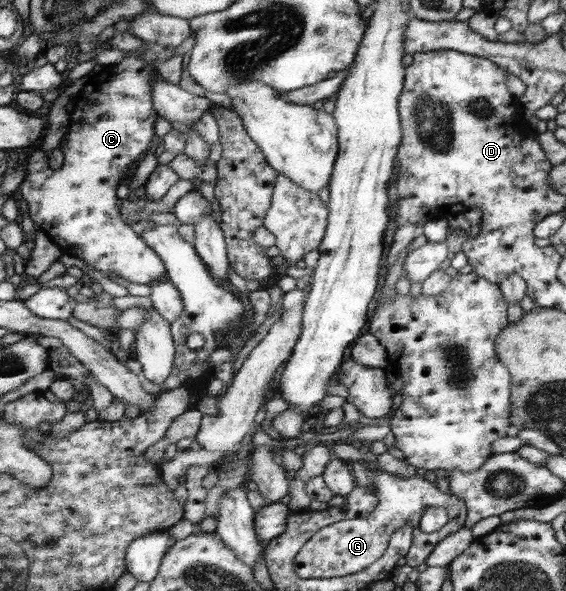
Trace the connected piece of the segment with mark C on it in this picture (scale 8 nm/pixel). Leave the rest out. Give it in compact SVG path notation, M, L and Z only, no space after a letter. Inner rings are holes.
M145 42L145 47L138 49L138 52L129 53L129 55L120 63L115 65L106 66L99 68L94 71L90 76L88 83L86 83L84 89L76 97L73 103L73 108L69 114L69 124L67 127L67 132L62 139L60 144L60 151L57 157L47 156L41 150L31 150L27 153L25 165L25 178L24 181L19 185L18 195L26 200L28 205L28 212L32 221L38 225L39 229L42 230L46 235L61 248L64 253L78 257L82 259L86 265L90 265L100 271L102 275L107 276L108 273L116 273L120 277L127 279L130 283L140 283L140 285L152 285L152 283L157 283L157 281L163 281L163 279L168 278L168 271L165 267L163 259L152 249L148 247L147 243L144 243L143 236L136 233L132 227L128 227L122 219L120 219L120 204L118 203L118 197L116 197L116 187L120 185L120 179L126 175L128 171L128 165L132 165L138 157L142 157L148 147L152 145L152 139L154 139L154 119L157 118L156 110L154 108L154 103L151 96L151 83L156 76L160 76L157 69L154 68L153 63L165 62L168 59L174 57L174 48L164 47L163 45L158 45L157 43L147 43Z

